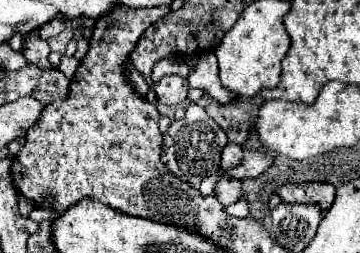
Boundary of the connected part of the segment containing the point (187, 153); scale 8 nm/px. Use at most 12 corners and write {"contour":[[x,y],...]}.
{"contour":[[191,103],[163,133],[161,161],[199,187],[227,135]]}

